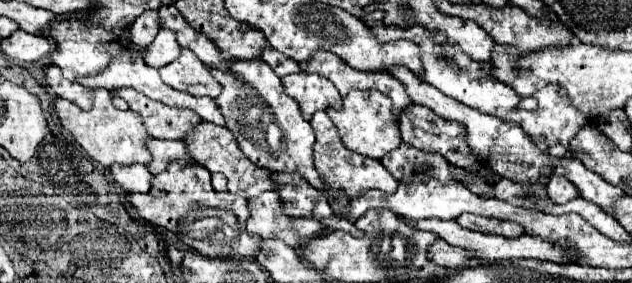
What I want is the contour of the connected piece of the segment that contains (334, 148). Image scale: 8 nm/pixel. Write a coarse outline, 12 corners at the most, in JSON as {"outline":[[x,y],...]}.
{"outline":[[325,111],[315,113],[315,169],[331,197],[395,193],[381,161],[345,149]]}

